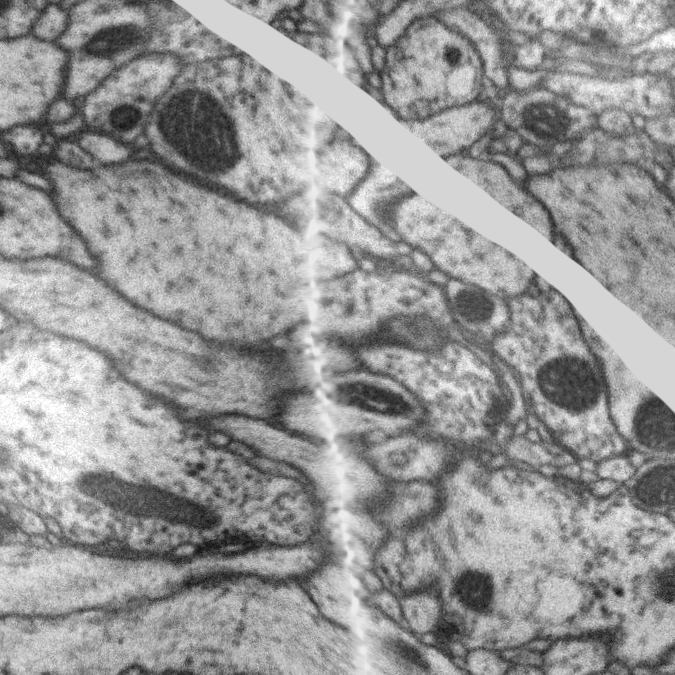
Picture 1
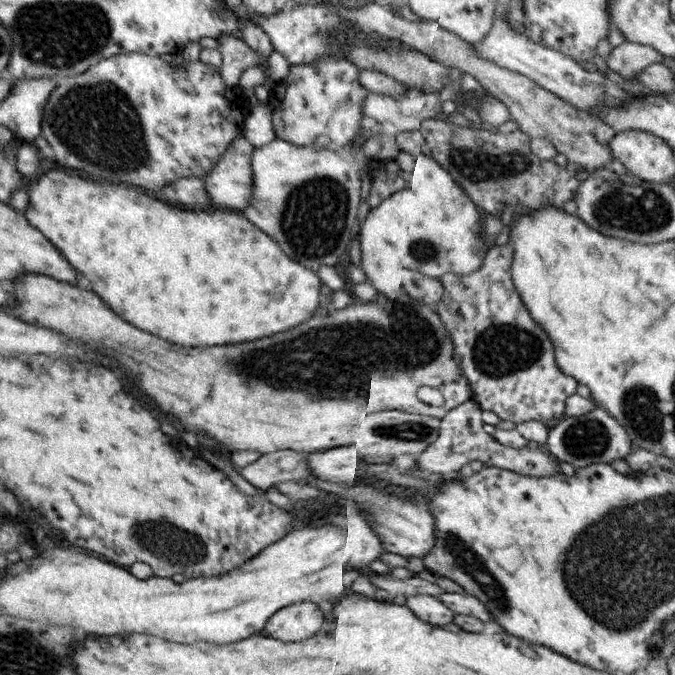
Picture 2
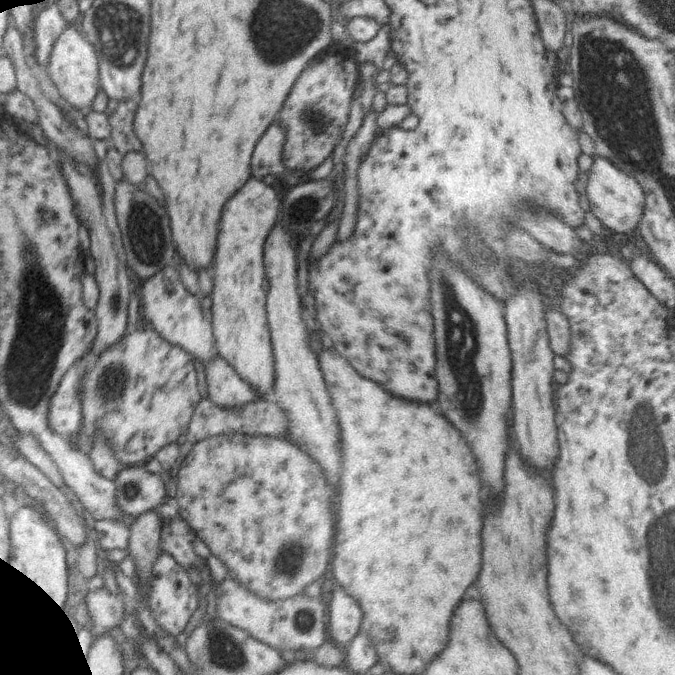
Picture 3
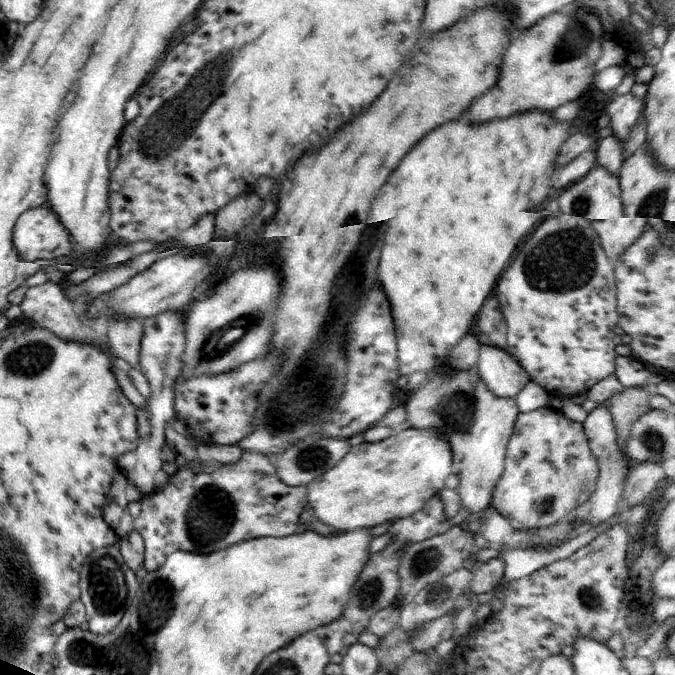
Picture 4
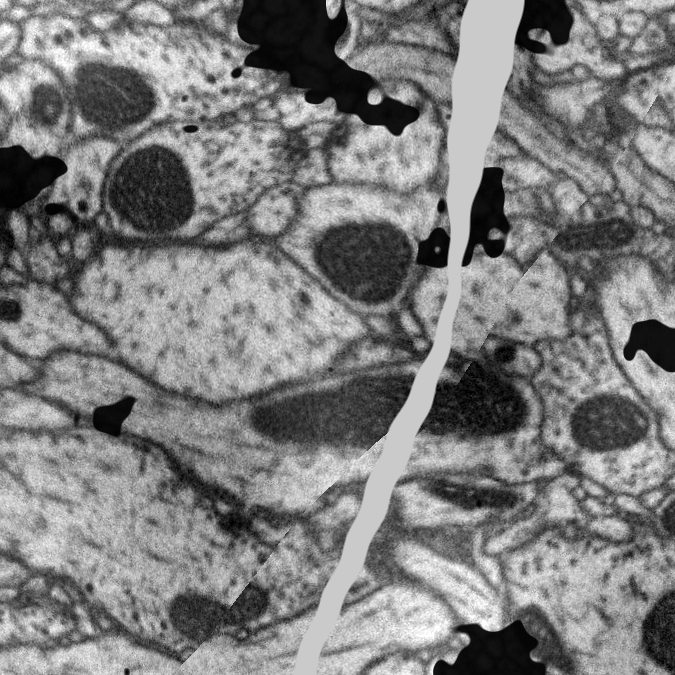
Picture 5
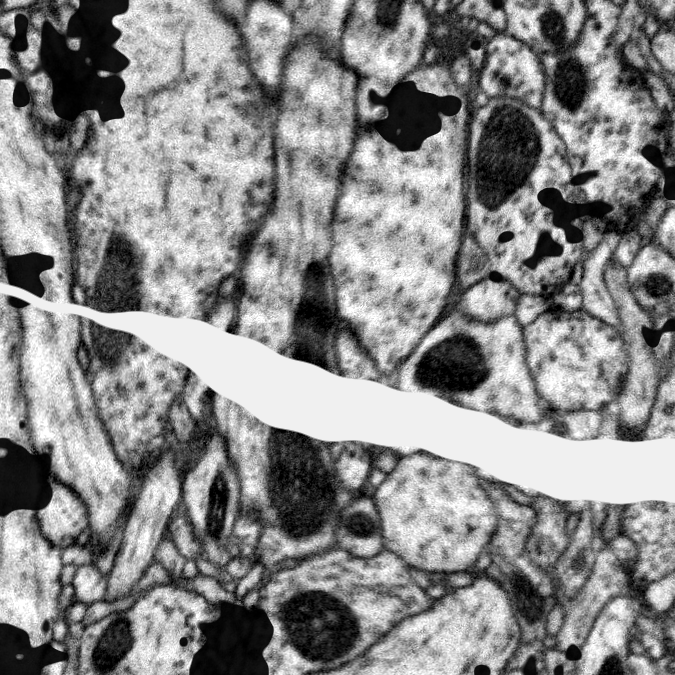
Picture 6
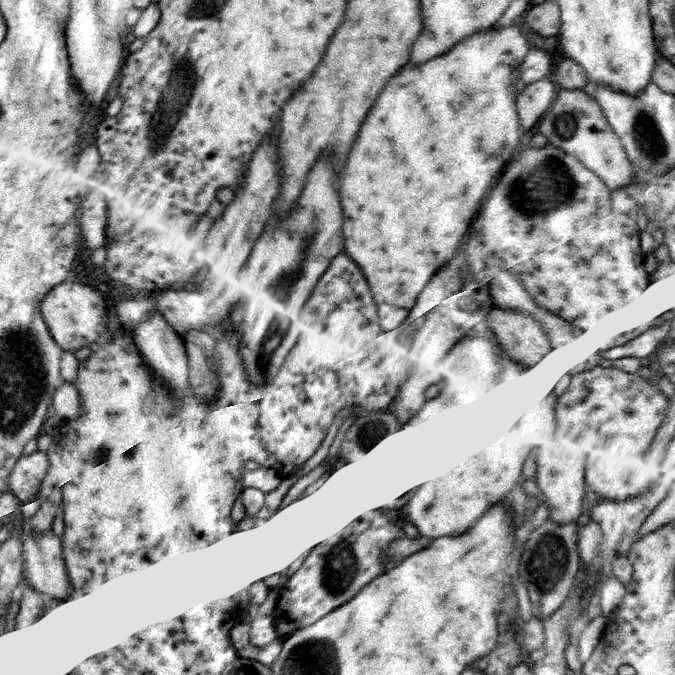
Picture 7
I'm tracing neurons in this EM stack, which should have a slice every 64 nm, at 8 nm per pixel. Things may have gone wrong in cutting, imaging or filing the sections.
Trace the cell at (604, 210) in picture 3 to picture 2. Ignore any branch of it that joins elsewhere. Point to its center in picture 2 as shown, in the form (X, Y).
(296, 622)

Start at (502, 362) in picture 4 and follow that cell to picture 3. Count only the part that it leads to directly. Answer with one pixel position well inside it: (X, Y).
(225, 386)

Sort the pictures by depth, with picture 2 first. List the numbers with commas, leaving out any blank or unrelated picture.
2, 5, 6, 4, 1, 7, 3

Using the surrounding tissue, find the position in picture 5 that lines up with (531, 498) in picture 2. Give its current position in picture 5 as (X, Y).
(619, 569)

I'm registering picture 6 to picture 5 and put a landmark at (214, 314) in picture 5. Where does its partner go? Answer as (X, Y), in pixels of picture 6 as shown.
(403, 258)

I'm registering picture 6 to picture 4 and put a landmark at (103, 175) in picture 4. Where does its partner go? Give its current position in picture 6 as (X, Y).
(82, 392)

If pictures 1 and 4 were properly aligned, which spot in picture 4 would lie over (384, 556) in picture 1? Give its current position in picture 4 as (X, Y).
(90, 281)

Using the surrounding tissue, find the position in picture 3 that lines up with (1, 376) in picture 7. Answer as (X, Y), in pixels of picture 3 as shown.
(624, 91)

